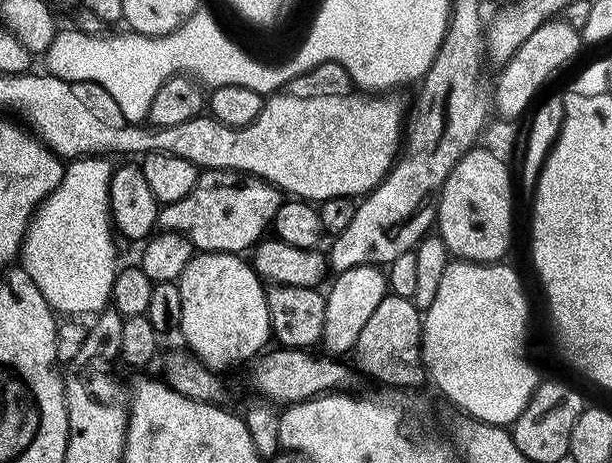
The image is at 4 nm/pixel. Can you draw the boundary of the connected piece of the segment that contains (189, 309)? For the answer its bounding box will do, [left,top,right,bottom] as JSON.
[176,252,274,368]

